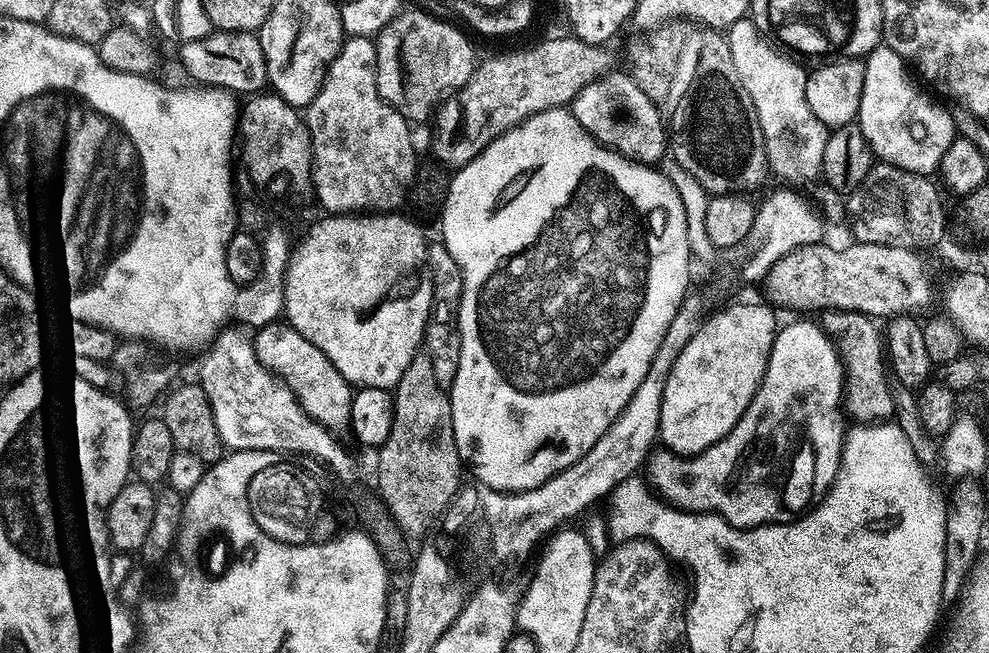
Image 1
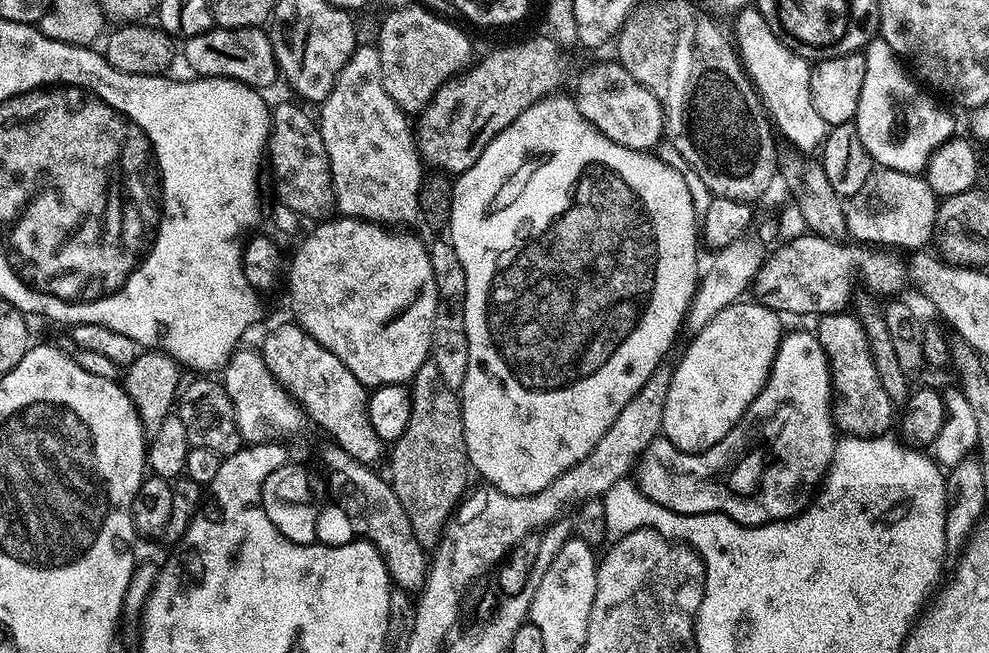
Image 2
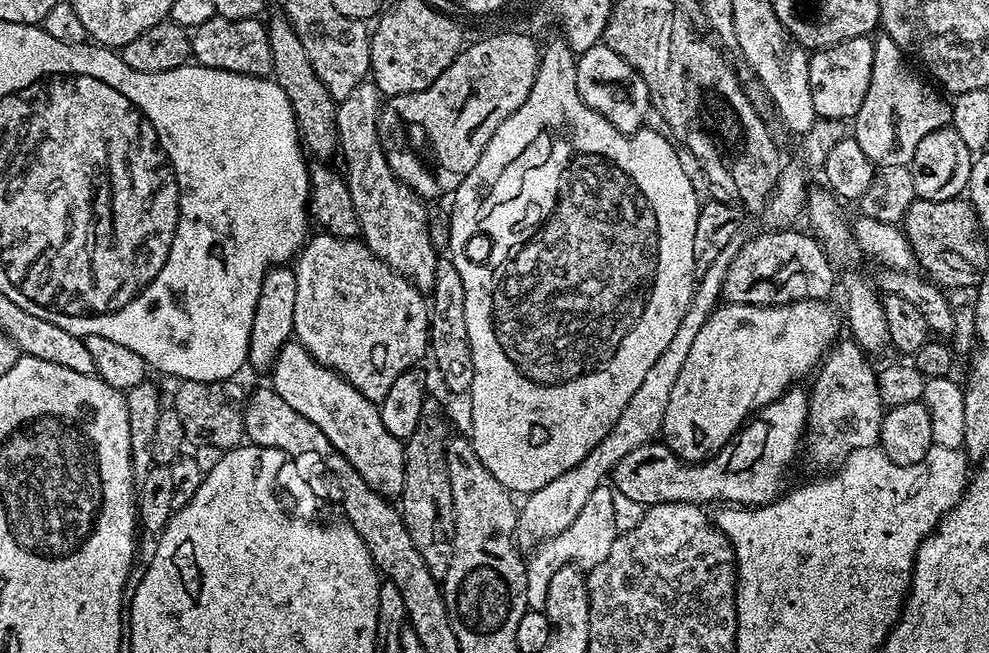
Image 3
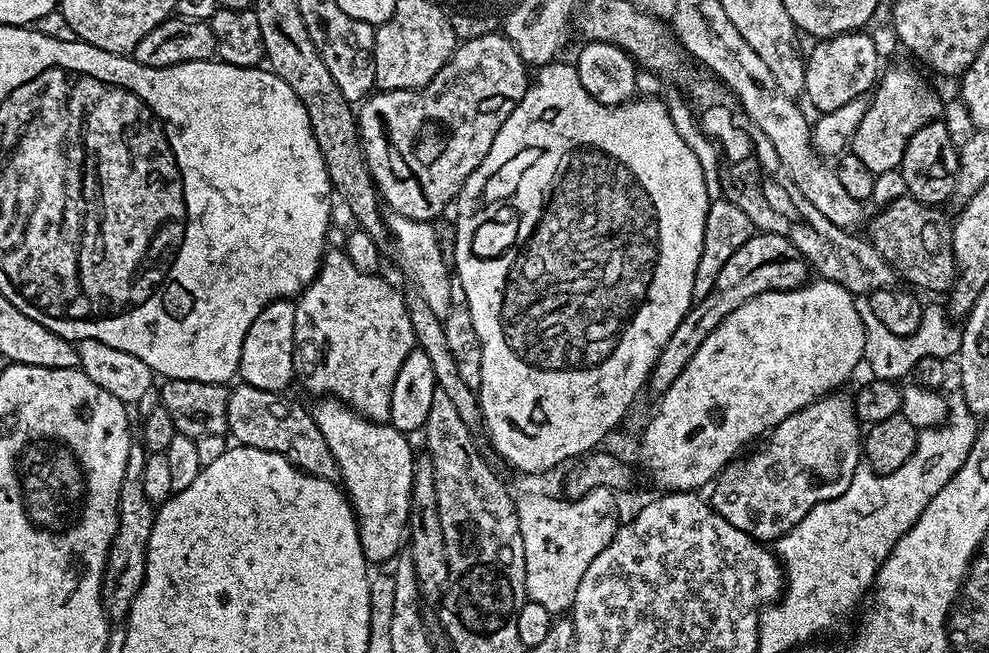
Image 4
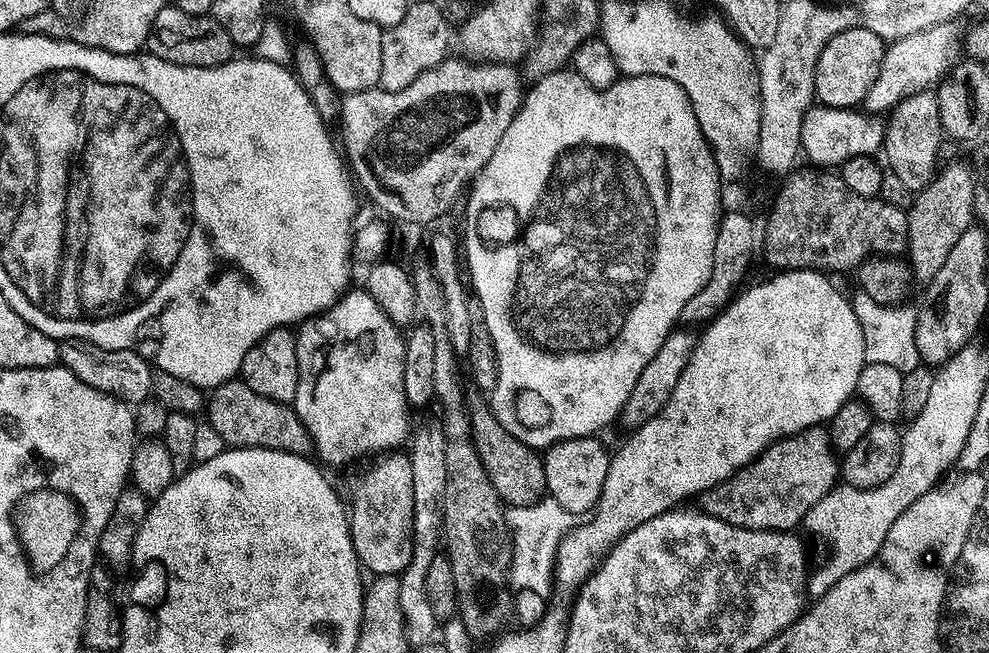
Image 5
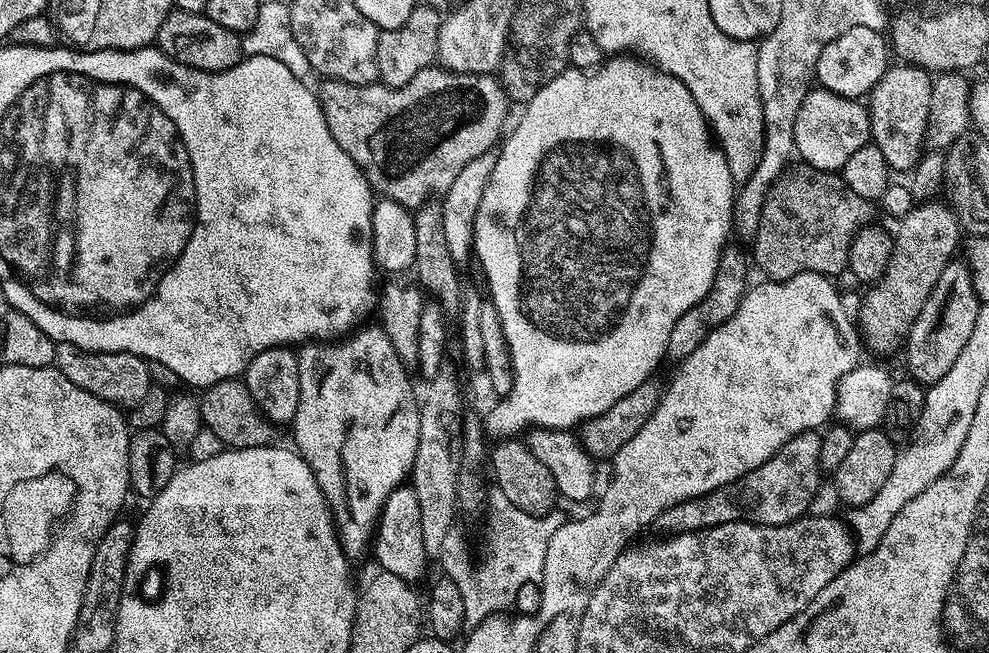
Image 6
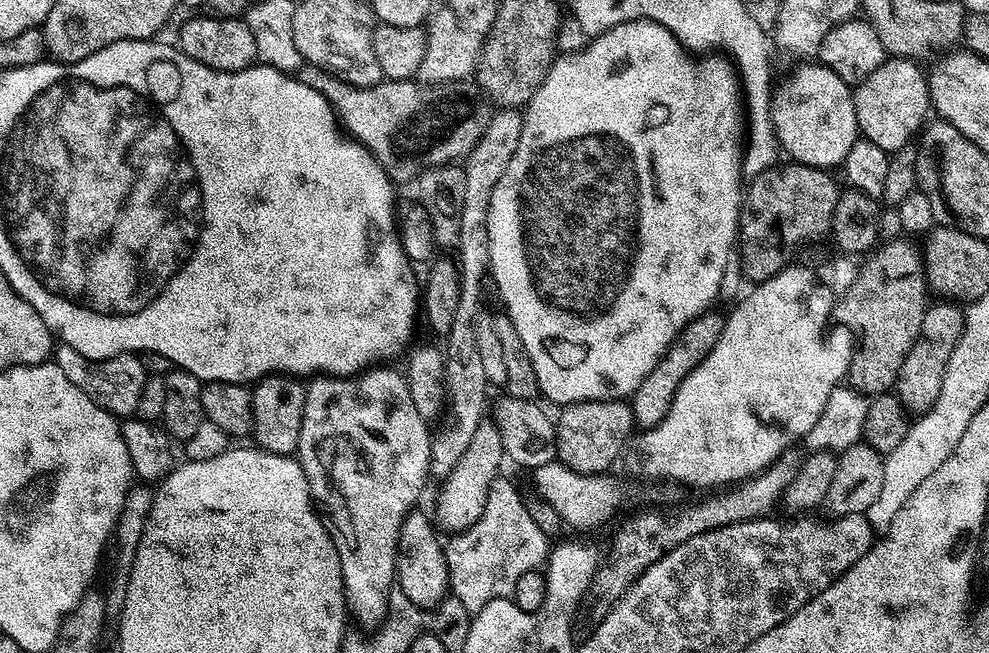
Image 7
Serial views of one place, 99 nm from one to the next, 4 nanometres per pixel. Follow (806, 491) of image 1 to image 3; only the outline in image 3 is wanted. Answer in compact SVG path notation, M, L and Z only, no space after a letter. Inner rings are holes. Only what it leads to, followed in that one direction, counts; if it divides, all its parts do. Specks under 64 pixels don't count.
M793 387L767 407L761 408L745 423L744 427L722 446L716 455L703 462L689 462L675 456L663 442L651 442L631 450L611 471L610 484L615 491L626 494L633 502L645 506L654 504L698 504L709 506L715 500L724 500L728 506L759 506L770 504L781 495L780 487L788 476L788 467L796 460L796 452L801 451L802 441L808 426L809 393Z

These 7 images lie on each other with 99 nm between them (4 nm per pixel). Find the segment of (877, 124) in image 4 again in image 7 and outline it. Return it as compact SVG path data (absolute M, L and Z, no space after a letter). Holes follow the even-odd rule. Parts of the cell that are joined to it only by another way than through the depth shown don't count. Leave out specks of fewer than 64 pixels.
M800 62L797 68L784 80L784 85L777 87L772 94L772 121L779 147L788 151L793 161L811 168L832 170L843 165L846 154L850 154L850 146L858 139L856 115L854 114L853 89L845 80L838 78L834 70L830 70L819 62Z

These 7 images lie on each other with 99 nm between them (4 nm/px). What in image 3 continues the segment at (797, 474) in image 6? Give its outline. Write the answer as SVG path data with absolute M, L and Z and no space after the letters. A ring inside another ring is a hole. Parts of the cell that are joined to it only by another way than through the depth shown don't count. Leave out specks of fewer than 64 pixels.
M840 338L819 365L811 381L813 384L808 398L808 426L802 441L803 455L808 455L808 460L814 467L835 469L843 464L844 459L856 448L872 450L879 445L880 427L886 409L878 394L877 369L872 368L871 363L873 364L873 361L857 346L855 340Z

